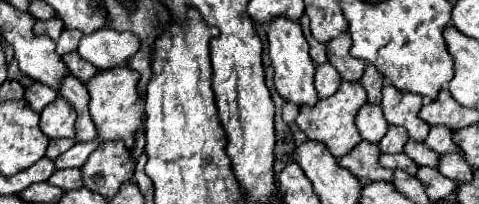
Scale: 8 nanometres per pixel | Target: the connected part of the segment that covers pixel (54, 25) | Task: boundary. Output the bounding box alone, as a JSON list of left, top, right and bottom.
[34,16,64,40]

